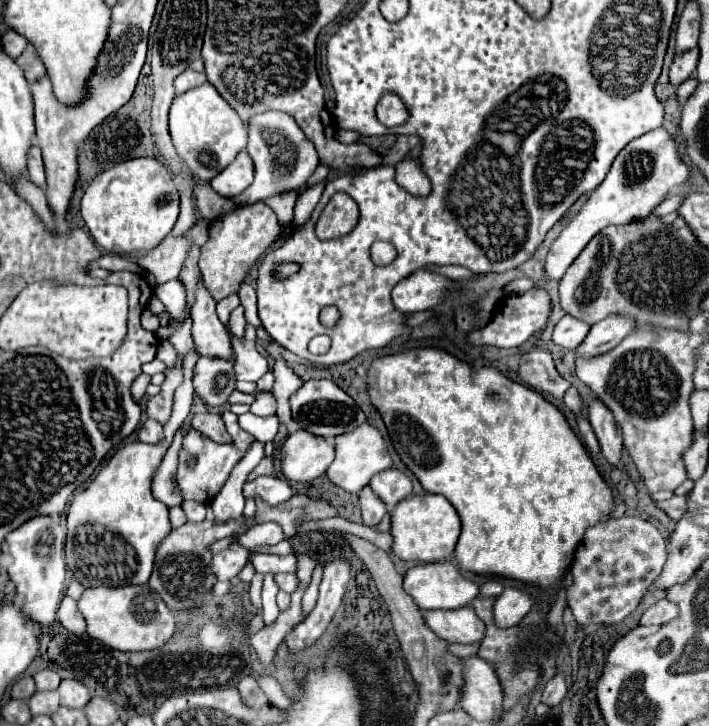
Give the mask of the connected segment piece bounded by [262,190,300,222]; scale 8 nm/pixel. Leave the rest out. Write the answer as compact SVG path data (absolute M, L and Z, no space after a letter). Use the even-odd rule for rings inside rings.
M292 190L284 194L274 194L274 198L270 196L270 198L264 198L262 202L278 214L280 222L290 222L294 218L294 204L298 200L298 194L300 194L298 190Z

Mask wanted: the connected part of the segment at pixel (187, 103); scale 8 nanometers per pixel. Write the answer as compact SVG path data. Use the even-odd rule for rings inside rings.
M210 82L174 98L170 108L170 136L178 156L204 182L210 182L216 174L220 174L236 158L236 154L246 148L248 142L244 122L218 94L218 90L210 86Z

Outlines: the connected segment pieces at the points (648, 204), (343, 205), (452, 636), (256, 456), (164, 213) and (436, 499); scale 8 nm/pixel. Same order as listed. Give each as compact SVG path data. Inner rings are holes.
M662 128L642 134L642 138L636 138L634 142L626 144L626 150L620 150L604 182L592 192L588 202L582 206L580 214L572 218L572 222L562 230L562 234L556 238L556 242L548 250L546 266L544 266L546 278L558 282L564 276L566 268L582 252L582 248L606 226L628 224L628 222L644 220L646 216L650 216L650 212L668 196L672 188L688 180L688 174L690 170L678 158L674 140Z
M336 192L316 222L316 236L320 240L332 240L348 234L358 222L358 206L346 192Z
M464 606L458 610L428 610L424 612L424 620L430 630L446 640L456 644L480 644L486 634L486 624L476 616L472 606Z
M254 442L254 446L248 450L248 454L232 468L230 478L224 482L220 492L210 502L218 522L226 522L230 518L242 516L242 510L244 510L242 486L248 480L248 474L256 468L256 464L262 458L264 458L264 444Z
M134 158L100 172L90 182L82 198L82 218L102 250L134 256L156 248L170 234L178 204L178 190L166 164L158 158Z
M422 494L402 500L392 510L392 552L402 560L412 562L442 562L446 560L458 542L460 536L460 516L456 508L440 494Z

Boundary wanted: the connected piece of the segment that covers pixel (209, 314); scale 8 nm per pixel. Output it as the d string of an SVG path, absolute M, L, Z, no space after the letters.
M202 276L198 278L198 284L196 284L192 322L194 322L192 336L202 356L218 356L218 358L232 356L228 332L224 330L224 324L216 316L216 300L202 284Z

